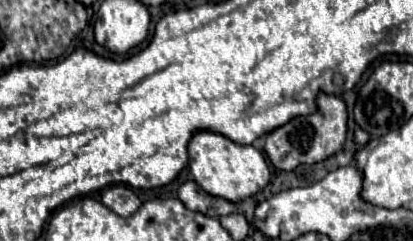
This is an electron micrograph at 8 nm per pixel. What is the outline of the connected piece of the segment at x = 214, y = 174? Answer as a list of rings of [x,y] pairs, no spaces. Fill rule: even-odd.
[[[200,131],[192,137],[188,145],[190,155],[190,173],[194,171],[194,181],[210,195],[224,197],[232,203],[240,203],[256,193],[264,191],[270,183],[270,169],[266,165],[264,155],[252,145],[236,145],[224,135]]]

